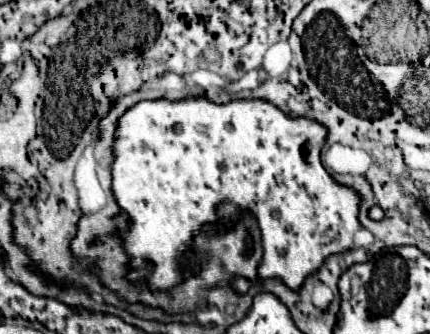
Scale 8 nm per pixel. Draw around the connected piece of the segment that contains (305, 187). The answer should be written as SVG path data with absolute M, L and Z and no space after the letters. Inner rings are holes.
M197 95L197 97L185 97L185 99L177 99L177 101L171 101L171 99L143 99L135 105L131 105L117 121L117 127L115 127L115 133L113 133L113 155L115 155L115 161L111 165L111 177L112 177L112 192L118 205L129 214L131 217L131 223L127 225L127 229L121 229L117 231L115 235L119 239L123 239L123 249L125 253L129 255L129 265L127 265L127 281L133 283L133 285L139 285L139 283L147 283L149 291L153 293L163 293L163 291L173 291L177 285L181 285L183 281L187 281L195 269L199 267L193 267L191 271L191 263L187 261L187 253L193 253L197 257L197 251L193 247L193 239L203 233L205 227L217 227L221 233L225 231L233 231L229 225L225 223L233 223L237 217L239 217L239 211L241 213L249 213L257 219L259 223L259 229L261 229L261 247L263 247L263 257L261 257L261 263L257 265L257 279L247 279L243 275L237 275L229 281L229 287L237 293L237 295L245 295L249 291L251 285L255 283L261 283L265 279L281 279L283 285L287 289L301 289L301 285L305 283L305 279L313 273L317 273L317 269L321 269L321 265L325 263L327 257L331 255L337 255L337 253L345 253L349 249L355 249L355 243L353 243L353 235L361 229L361 223L359 223L359 205L361 205L361 195L353 189L353 187L347 187L347 185L341 185L337 183L327 171L325 167L321 165L321 147L325 143L327 137L327 129L319 123L319 121L313 121L313 119L307 119L307 117L289 117L285 115L281 109L277 109L277 105L269 103L269 101L263 101L263 99L233 99L229 103L213 103L211 99L207 99L205 95ZM307 141L313 141L313 147L311 147L311 157L305 161L303 155L299 153L299 145L307 143ZM225 205L233 205L233 207L239 207L235 213L231 215L225 215L223 213L223 207Z

